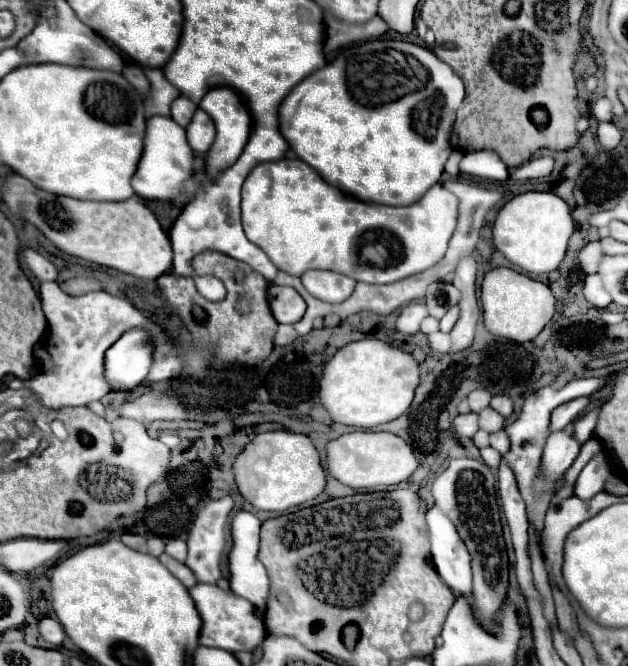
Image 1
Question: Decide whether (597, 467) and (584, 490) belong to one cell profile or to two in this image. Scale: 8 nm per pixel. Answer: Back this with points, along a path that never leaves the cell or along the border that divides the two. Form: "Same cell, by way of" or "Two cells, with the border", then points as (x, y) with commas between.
Same cell, by way of (596, 478)

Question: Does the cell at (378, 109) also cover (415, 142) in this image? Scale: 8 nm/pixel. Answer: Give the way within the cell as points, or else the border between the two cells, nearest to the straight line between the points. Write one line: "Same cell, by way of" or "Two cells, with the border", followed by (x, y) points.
Same cell, by way of (397, 129)

